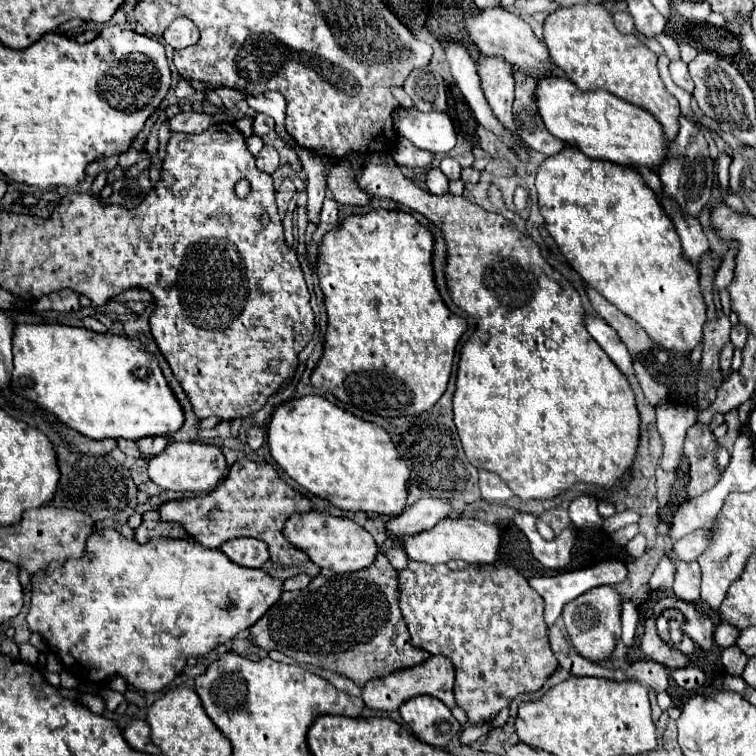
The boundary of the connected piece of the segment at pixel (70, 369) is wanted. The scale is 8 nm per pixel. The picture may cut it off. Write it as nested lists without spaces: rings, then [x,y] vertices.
[[[38,323],[18,325],[12,345],[12,389],[16,395],[54,413],[66,427],[90,439],[170,437],[184,425],[184,411],[156,357],[138,339]]]

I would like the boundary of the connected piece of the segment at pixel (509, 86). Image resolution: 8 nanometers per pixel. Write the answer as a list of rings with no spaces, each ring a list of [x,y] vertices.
[[[486,55],[478,57],[478,75],[482,79],[482,91],[502,121],[510,131],[516,131],[512,121],[512,101],[514,101],[514,67],[504,63],[504,59],[492,59]]]

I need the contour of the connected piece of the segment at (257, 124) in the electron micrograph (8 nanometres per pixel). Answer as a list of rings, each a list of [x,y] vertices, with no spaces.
[[[256,115],[256,121],[254,121],[254,135],[264,135],[268,133],[270,129],[274,129],[274,121],[268,117],[268,115]]]

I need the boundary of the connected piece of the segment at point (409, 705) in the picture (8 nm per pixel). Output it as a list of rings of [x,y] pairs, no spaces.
[[[430,695],[408,699],[400,707],[400,717],[410,727],[414,737],[434,747],[446,747],[446,743],[462,729],[450,709],[440,699]]]

